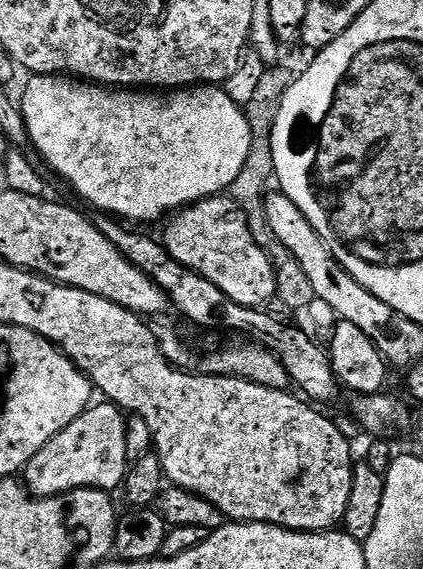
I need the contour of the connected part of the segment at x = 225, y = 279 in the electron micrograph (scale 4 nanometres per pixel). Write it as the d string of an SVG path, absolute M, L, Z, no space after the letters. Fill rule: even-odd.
M230 195L207 197L194 205L186 205L171 214L168 223L162 244L171 257L182 263L182 267L190 267L190 271L202 275L202 279L210 279L210 283L220 288L231 301L255 309L267 306L267 301L276 297L276 268L272 266L272 260L266 255L266 251L262 251L260 243L254 239L242 207L238 207L238 203Z

